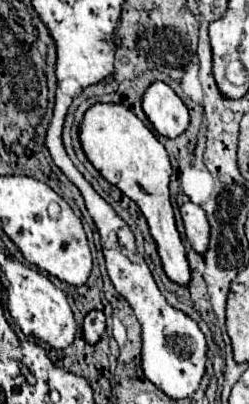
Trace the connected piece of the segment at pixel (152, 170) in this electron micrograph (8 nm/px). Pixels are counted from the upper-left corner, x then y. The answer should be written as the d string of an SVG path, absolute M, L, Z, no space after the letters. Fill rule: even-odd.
M97 102L87 108L79 124L79 142L89 158L89 162L99 170L99 174L117 186L125 196L129 196L147 218L149 230L157 242L157 250L163 262L165 274L179 284L189 284L189 264L185 256L183 242L175 228L173 208L169 200L169 176L171 162L165 146L155 138L155 134L123 104Z

